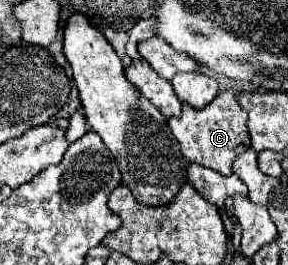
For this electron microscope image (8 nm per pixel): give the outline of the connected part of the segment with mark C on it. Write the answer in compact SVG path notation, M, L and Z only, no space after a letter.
M218 93L214 101L204 109L192 109L186 103L182 103L182 115L170 117L168 125L174 133L176 141L180 143L180 151L188 163L198 163L202 167L214 169L220 175L232 173L234 159L250 149L250 135L246 127L246 111L240 107L238 99L230 93Z

